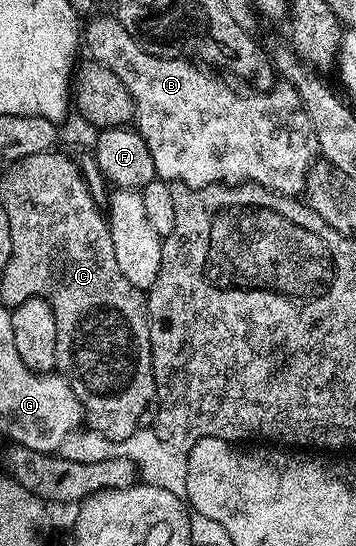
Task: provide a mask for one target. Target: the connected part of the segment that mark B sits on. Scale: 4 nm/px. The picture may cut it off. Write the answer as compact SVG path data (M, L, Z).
M91 16L90 22L84 25L84 45L90 48L89 56L93 60L98 61L104 67L108 67L108 71L112 71L112 75L116 75L116 79L120 79L120 83L124 83L124 87L128 87L128 95L132 95L132 103L134 104L133 124L136 126L138 133L144 139L144 143L148 143L148 151L152 151L152 163L154 164L155 174L161 180L167 183L177 183L186 185L190 189L199 189L205 185L241 185L249 182L252 185L259 185L265 189L271 189L274 193L283 193L285 197L292 197L301 194L306 187L306 176L310 170L310 166L314 164L319 156L318 140L314 134L312 127L312 119L308 115L308 111L304 107L304 103L300 99L300 95L293 87L285 83L275 84L273 89L265 91L249 91L250 93L237 93L230 85L225 85L220 78L214 73L205 73L201 64L195 63L193 60L181 57L157 57L149 53L139 41L132 39L132 35L128 35L126 28L118 21L117 16L110 17L94 17Z

